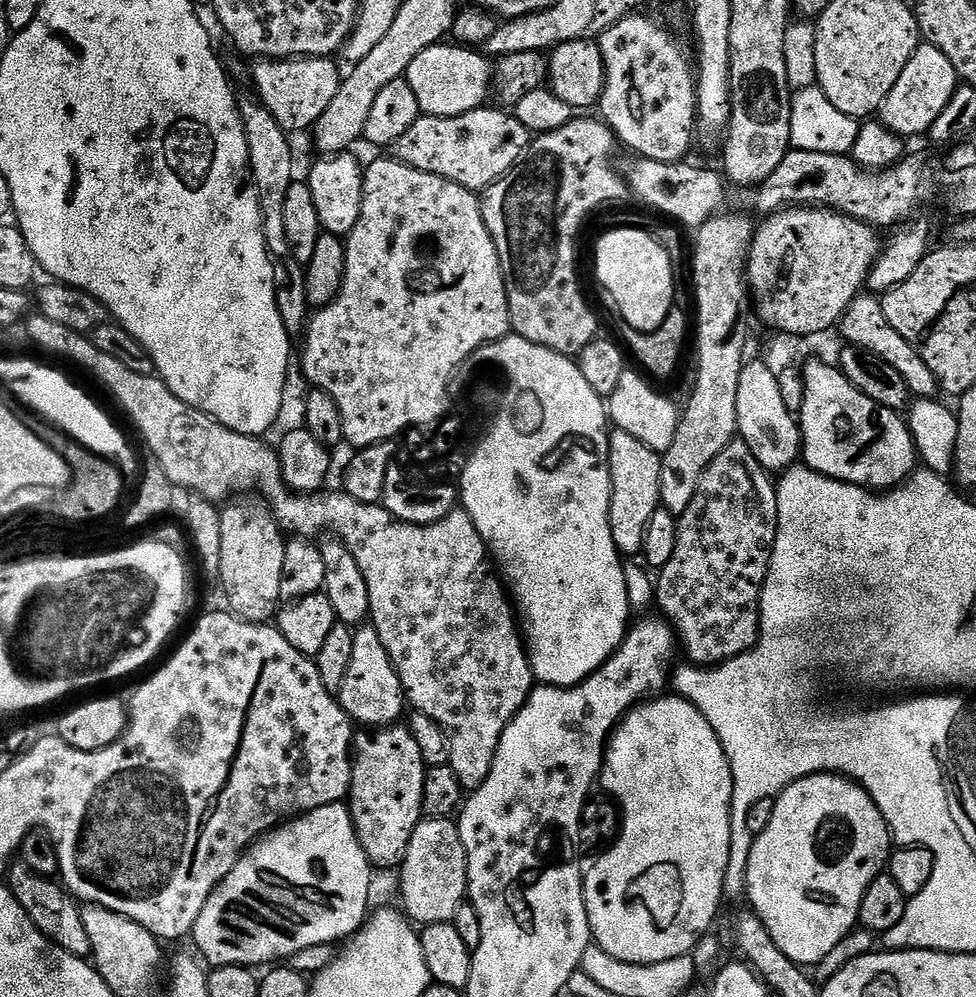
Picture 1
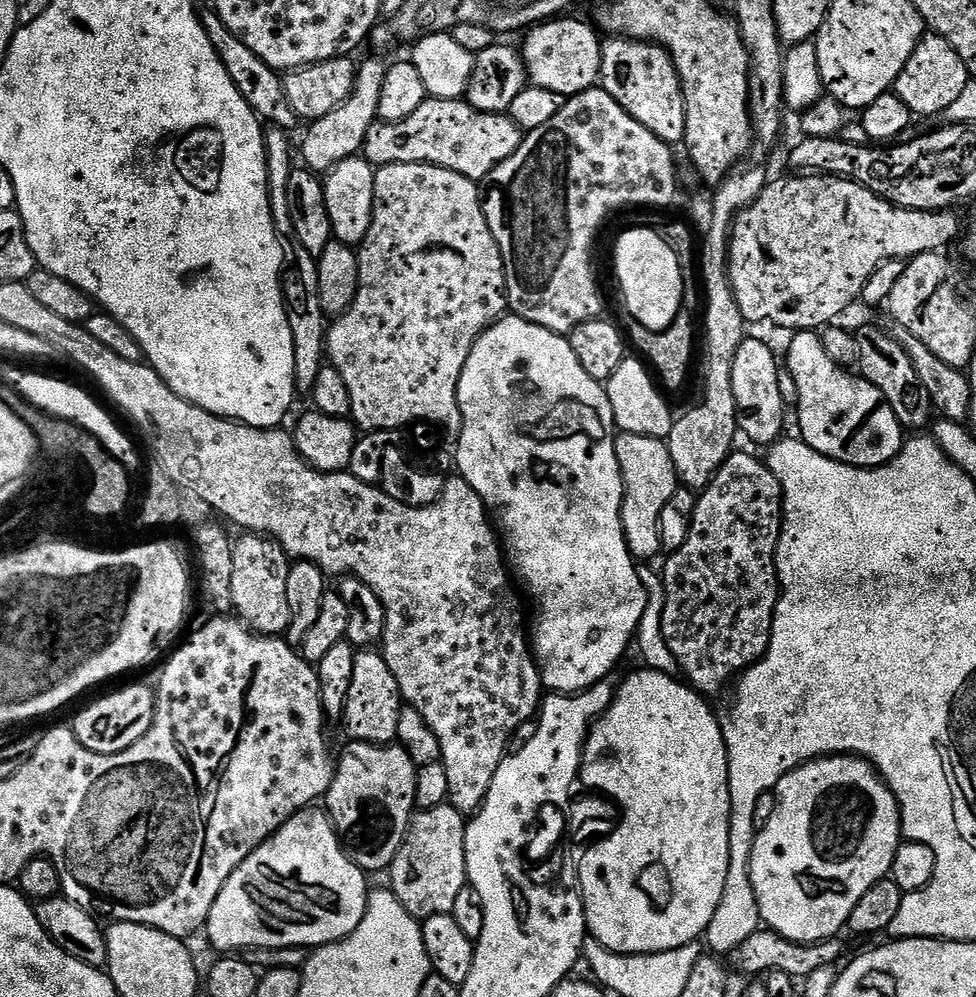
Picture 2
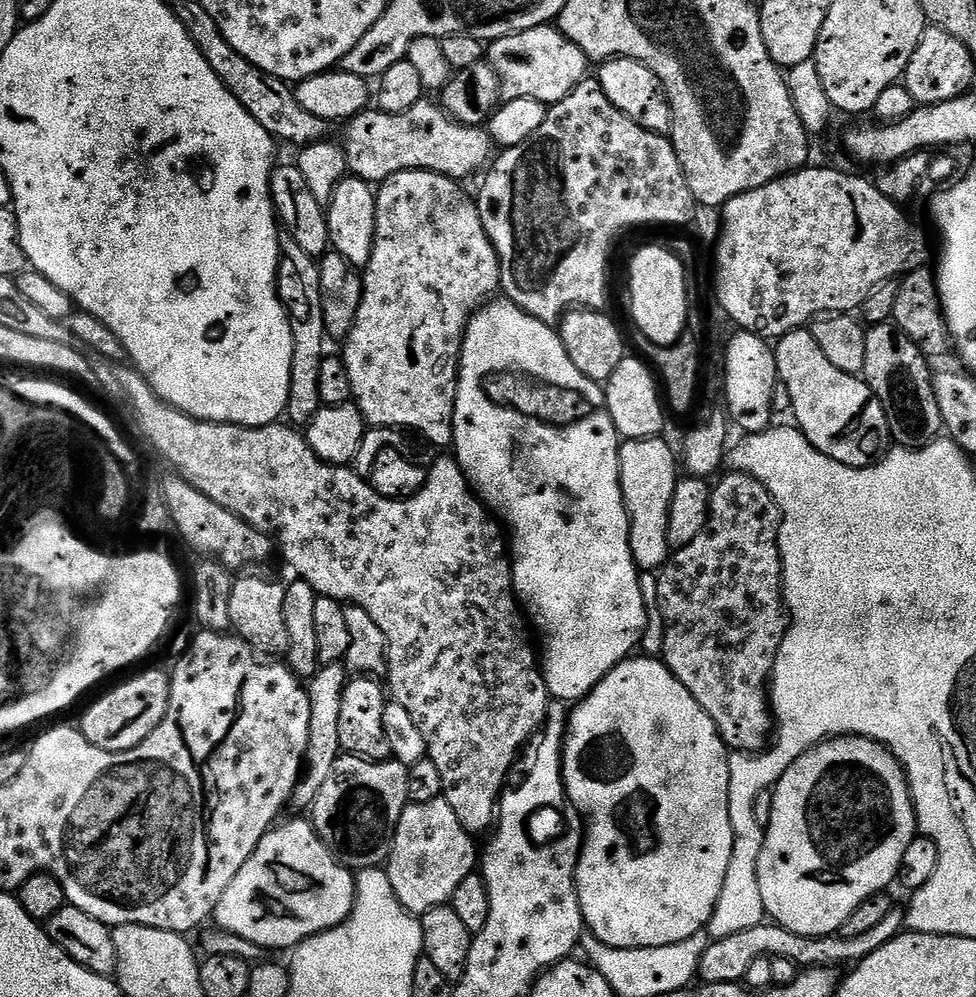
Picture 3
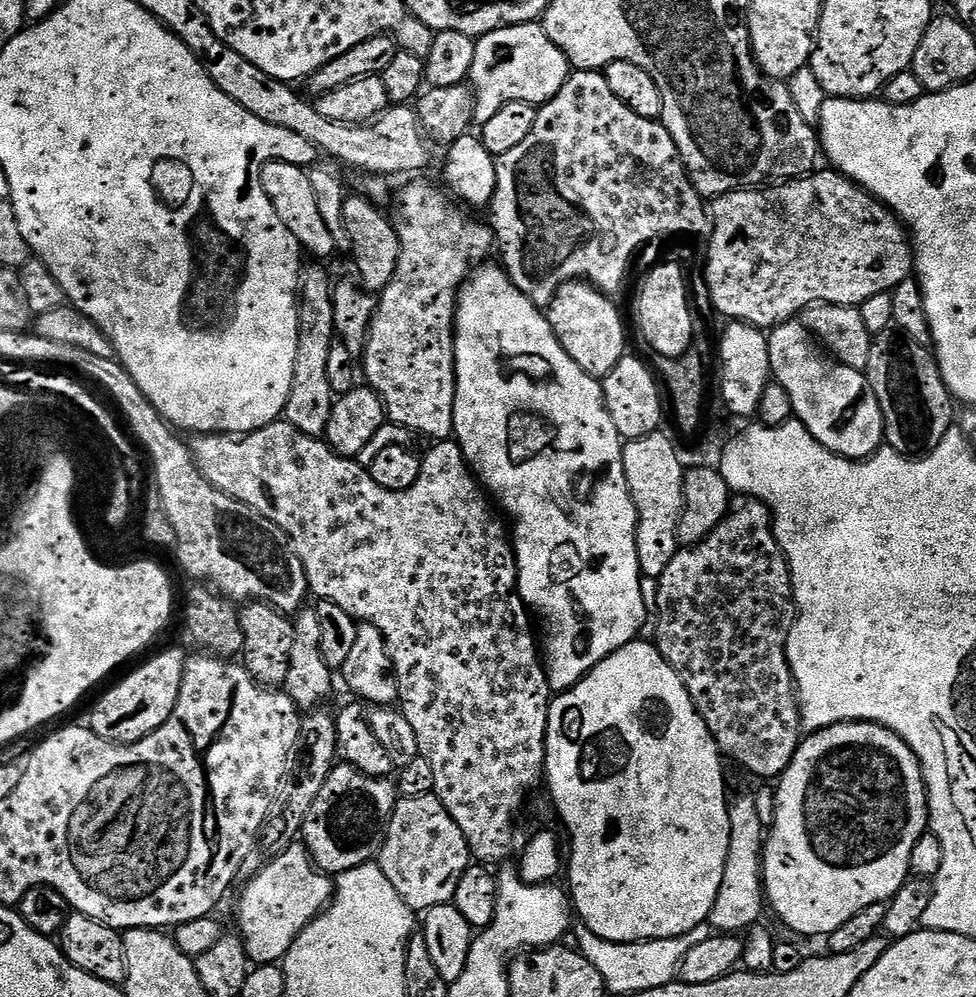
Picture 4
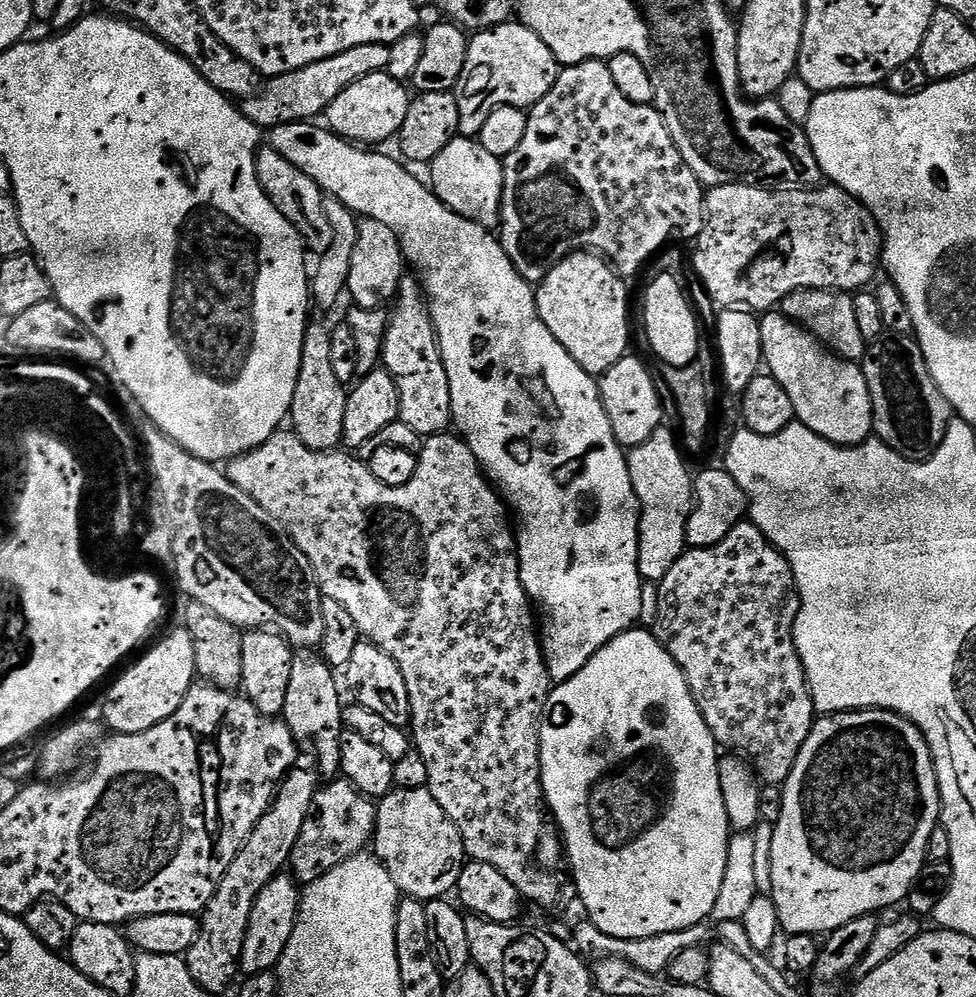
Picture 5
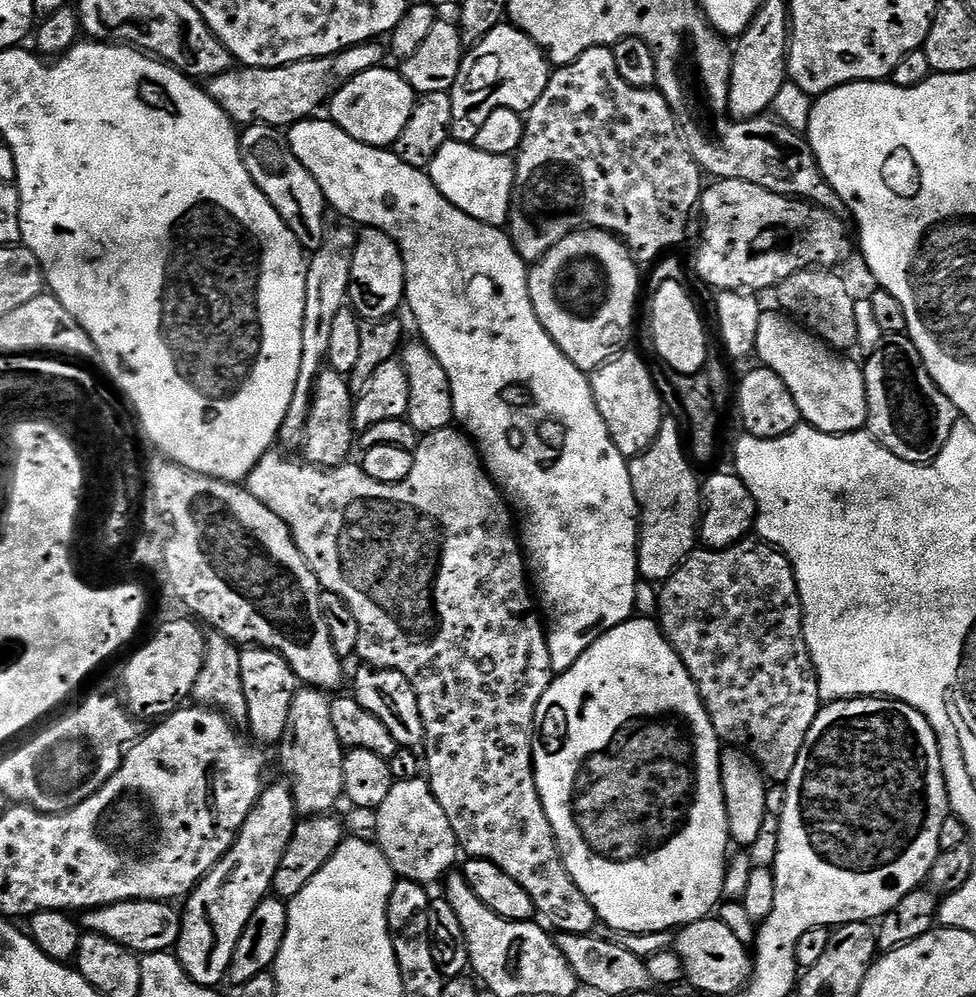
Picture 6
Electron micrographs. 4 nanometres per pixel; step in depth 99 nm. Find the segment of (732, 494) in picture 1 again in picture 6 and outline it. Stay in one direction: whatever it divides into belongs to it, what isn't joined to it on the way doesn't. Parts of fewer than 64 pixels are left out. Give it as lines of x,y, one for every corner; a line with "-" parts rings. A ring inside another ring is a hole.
745,538
734,546
719,550
696,550
680,563
675,574
663,581
658,592
658,623
663,634
672,643
674,651
680,655
690,678
696,683
698,694
710,714
710,722
716,731
716,737
725,745
741,748
754,757
760,765
761,772
772,782
787,782
790,774
794,774
794,766
798,762
798,754
802,754
802,742
806,742
806,734
810,734
810,726
814,726
814,718
820,713
820,679
816,676
816,668
810,658
810,650
804,637
804,612
800,609
800,591
796,585
796,575
788,557
765,544
759,538

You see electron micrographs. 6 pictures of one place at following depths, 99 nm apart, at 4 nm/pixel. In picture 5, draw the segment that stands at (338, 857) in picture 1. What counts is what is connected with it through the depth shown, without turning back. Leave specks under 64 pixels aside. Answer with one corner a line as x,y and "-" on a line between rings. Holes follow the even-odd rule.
288,874
275,876
262,890
262,894
258,894
250,914
246,938
242,942
242,954
238,965
239,971
245,977
257,976
260,972
271,972
279,965
286,950
286,942
290,942
296,911
300,908
301,895
301,889
295,879

